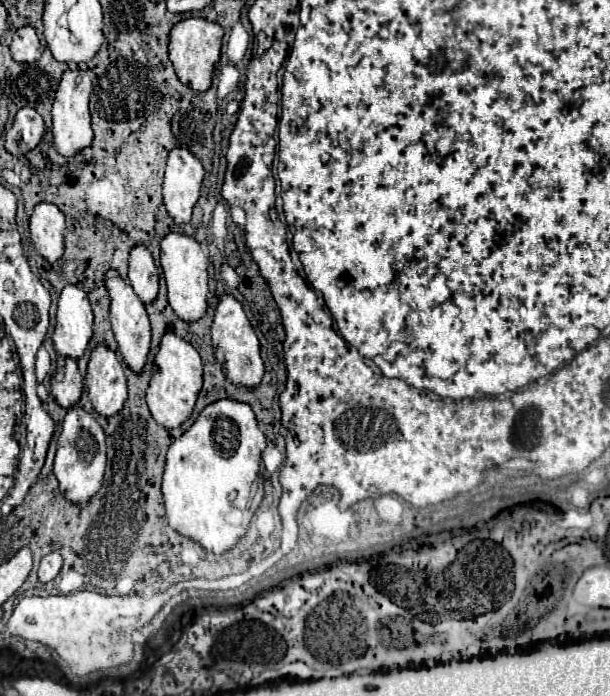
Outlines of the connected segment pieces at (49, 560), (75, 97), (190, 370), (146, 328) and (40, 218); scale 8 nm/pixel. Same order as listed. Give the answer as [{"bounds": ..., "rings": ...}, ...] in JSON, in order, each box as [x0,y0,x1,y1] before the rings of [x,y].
[{"bounds":[38,552,62,584],"rings":[[[58,552],[46,554],[40,562],[40,568],[38,568],[38,580],[44,582],[44,584],[52,582],[58,576],[60,568],[62,568],[62,556]]]},{"bounds":[52,68,94,156],"rings":[[[78,68],[64,72],[52,106],[52,138],[56,152],[62,156],[76,156],[80,150],[92,144],[94,132],[90,126],[90,108],[88,108],[90,92],[92,92],[92,82],[84,70]]]},{"bounds":[146,334,202,428],"rings":[[[166,334],[166,338],[162,338],[162,344],[156,356],[156,366],[158,366],[158,374],[152,374],[152,380],[146,392],[150,414],[164,428],[178,428],[194,412],[194,404],[202,388],[200,354],[192,344],[184,342],[176,334]]]},{"bounds":[106,270,150,372],"rings":[[[110,270],[106,272],[106,288],[110,292],[112,304],[110,304],[110,316],[112,316],[112,332],[118,344],[118,352],[124,360],[124,364],[132,370],[132,372],[142,372],[148,352],[150,352],[150,322],[148,322],[148,314],[142,302],[138,302],[138,296],[134,294],[132,286],[122,280],[118,276],[118,272]]]},{"bounds":[30,202,64,262],"rings":[[[40,202],[30,216],[30,238],[36,254],[46,262],[56,262],[64,254],[64,214],[58,206]]]}]

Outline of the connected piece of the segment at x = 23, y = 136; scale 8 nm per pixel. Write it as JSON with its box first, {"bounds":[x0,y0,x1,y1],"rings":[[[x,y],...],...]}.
{"bounds":[6,108,44,156],"rings":[[[20,108],[14,116],[14,124],[6,130],[6,150],[14,156],[26,154],[42,140],[44,120],[34,108]]]}

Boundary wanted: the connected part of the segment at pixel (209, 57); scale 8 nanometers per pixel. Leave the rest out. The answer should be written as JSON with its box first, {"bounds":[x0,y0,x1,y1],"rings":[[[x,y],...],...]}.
{"bounds":[168,18,224,92],"rings":[[[186,18],[174,26],[174,30],[170,32],[168,50],[170,50],[170,60],[174,64],[174,70],[180,78],[180,82],[184,82],[186,86],[190,86],[192,90],[198,90],[198,92],[206,92],[210,88],[214,68],[220,60],[222,36],[224,36],[224,30],[220,28],[220,24],[210,22],[206,18]]]}

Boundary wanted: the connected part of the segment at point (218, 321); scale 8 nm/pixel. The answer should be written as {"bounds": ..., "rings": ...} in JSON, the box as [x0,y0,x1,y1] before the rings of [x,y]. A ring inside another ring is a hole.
{"bounds":[212,296,264,388],"rings":[[[220,296],[214,324],[212,324],[212,346],[216,360],[222,364],[226,378],[232,384],[240,384],[244,388],[256,388],[264,376],[264,362],[260,358],[260,342],[254,334],[242,304],[234,296]]]}

